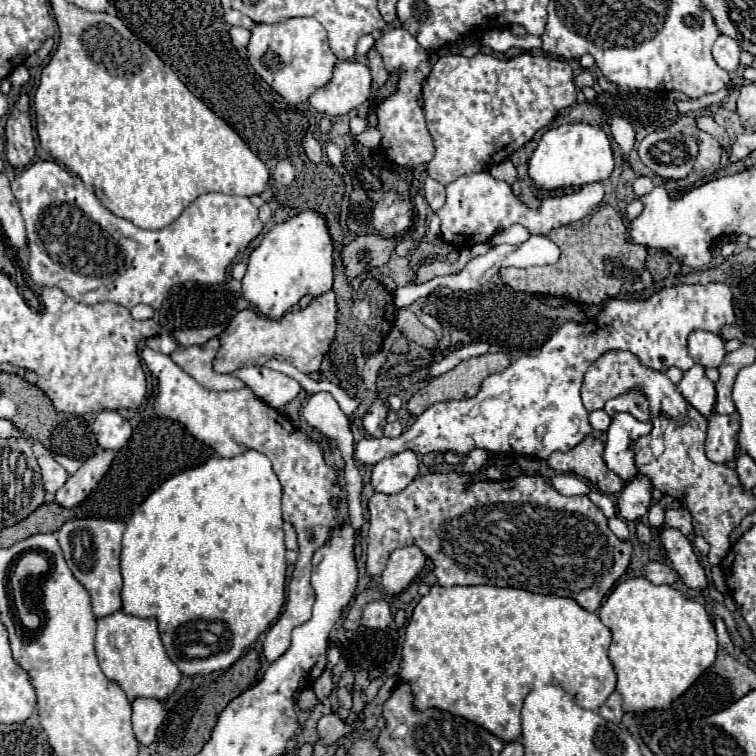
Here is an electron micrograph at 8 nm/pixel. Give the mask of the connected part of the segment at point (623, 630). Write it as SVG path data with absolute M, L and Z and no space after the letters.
M628 578L612 590L598 610L598 616L612 632L614 642L610 644L610 660L618 674L616 690L622 696L624 712L640 714L650 710L666 710L716 660L716 632L704 606L684 598L672 586L654 586L646 578Z

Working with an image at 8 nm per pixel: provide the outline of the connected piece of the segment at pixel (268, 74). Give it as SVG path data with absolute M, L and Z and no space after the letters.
M286 18L282 22L276 22L276 24L254 24L252 26L252 38L246 46L246 54L248 54L248 60L252 64L252 68L256 70L256 74L260 74L260 78L264 82L268 82L288 104L306 104L308 98L320 90L320 88L326 88L332 80L332 74L334 74L334 66L338 64L338 58L334 56L334 52L330 50L330 44L328 44L328 36L326 36L326 30L324 26L316 20L316 18Z

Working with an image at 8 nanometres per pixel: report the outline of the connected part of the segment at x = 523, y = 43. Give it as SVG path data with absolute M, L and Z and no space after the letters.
M526 34L526 36L522 36L522 38L518 38L518 40L516 40L516 46L518 46L518 48L522 48L522 50L532 50L532 48L542 48L542 38Z

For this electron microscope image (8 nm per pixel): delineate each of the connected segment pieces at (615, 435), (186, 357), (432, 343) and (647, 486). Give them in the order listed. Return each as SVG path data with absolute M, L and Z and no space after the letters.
M622 412L612 418L612 424L606 432L608 442L604 450L604 460L606 466L616 472L622 480L630 480L636 476L636 466L634 466L634 452L632 444L634 438L648 434L650 432L650 422L638 422L630 414Z
M218 337L210 339L204 346L190 346L176 350L170 358L182 366L200 386L208 390L240 390L244 384L228 374L212 370L212 361L220 347Z
M397 309L394 322L395 328L416 344L424 346L426 350L436 348L436 334L430 328L425 327L411 311Z
M640 474L630 480L624 490L620 492L620 498L618 498L618 516L622 520L638 520L642 518L646 512L648 512L648 506L650 506L650 490L652 490L652 484L648 478L642 478Z

